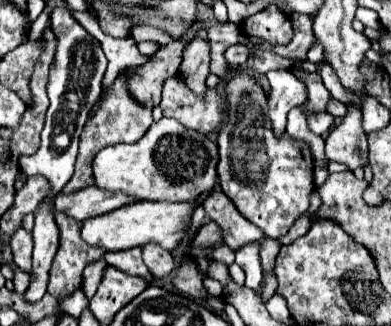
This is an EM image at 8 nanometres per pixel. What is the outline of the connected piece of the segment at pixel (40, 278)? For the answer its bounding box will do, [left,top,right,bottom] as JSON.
[24,206,58,302]

